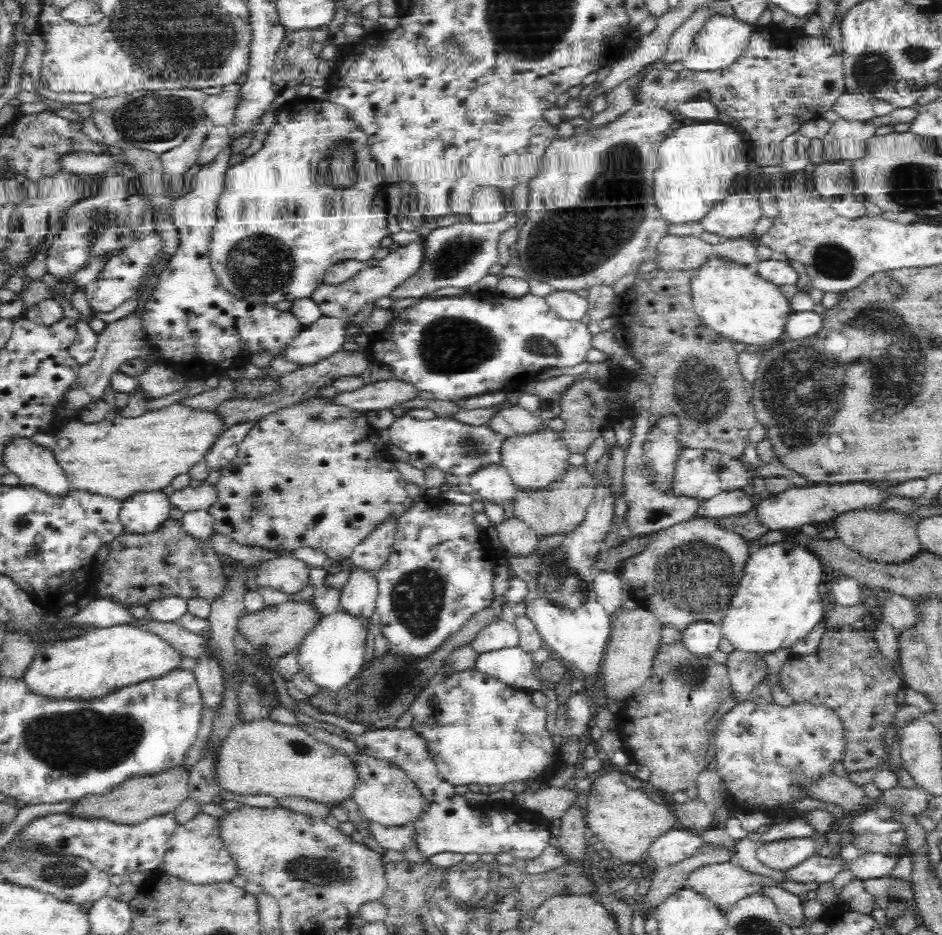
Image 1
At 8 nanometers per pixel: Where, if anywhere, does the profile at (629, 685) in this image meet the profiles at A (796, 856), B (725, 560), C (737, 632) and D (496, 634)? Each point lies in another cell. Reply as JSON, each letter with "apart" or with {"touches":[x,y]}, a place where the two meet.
{"A":"apart","B":{"touches":[651,612]},"C":"apart","D":"apart"}

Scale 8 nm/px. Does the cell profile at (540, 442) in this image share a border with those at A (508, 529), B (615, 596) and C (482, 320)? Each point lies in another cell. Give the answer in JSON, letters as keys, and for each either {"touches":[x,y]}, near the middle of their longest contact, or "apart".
{"A":"apart","B":"apart","C":"apart"}

